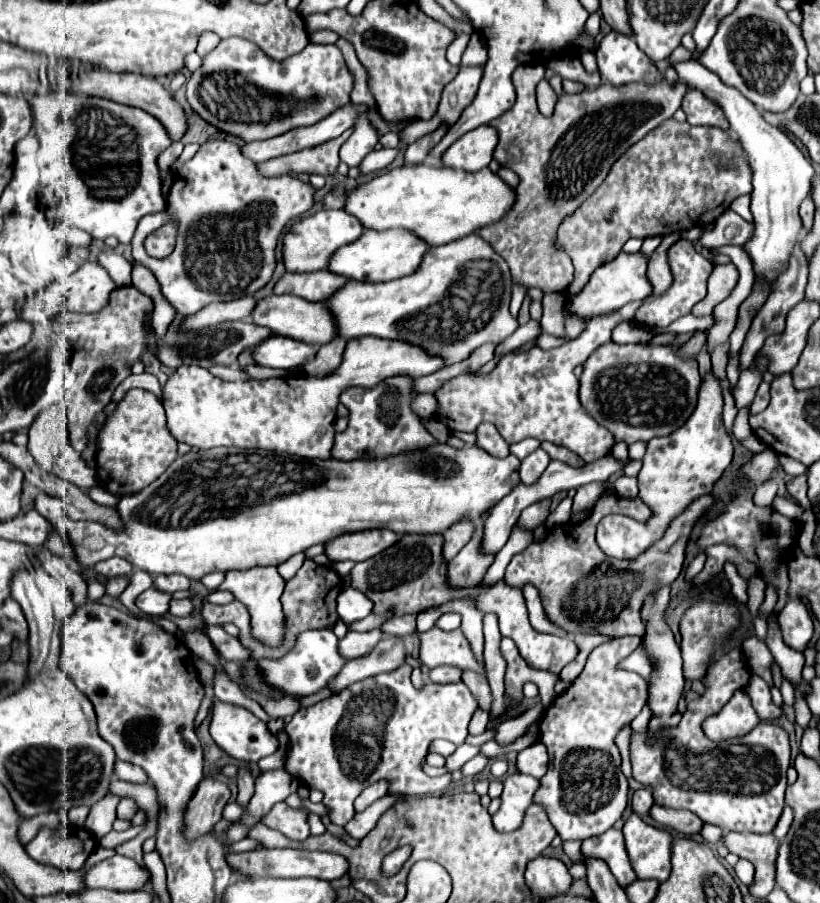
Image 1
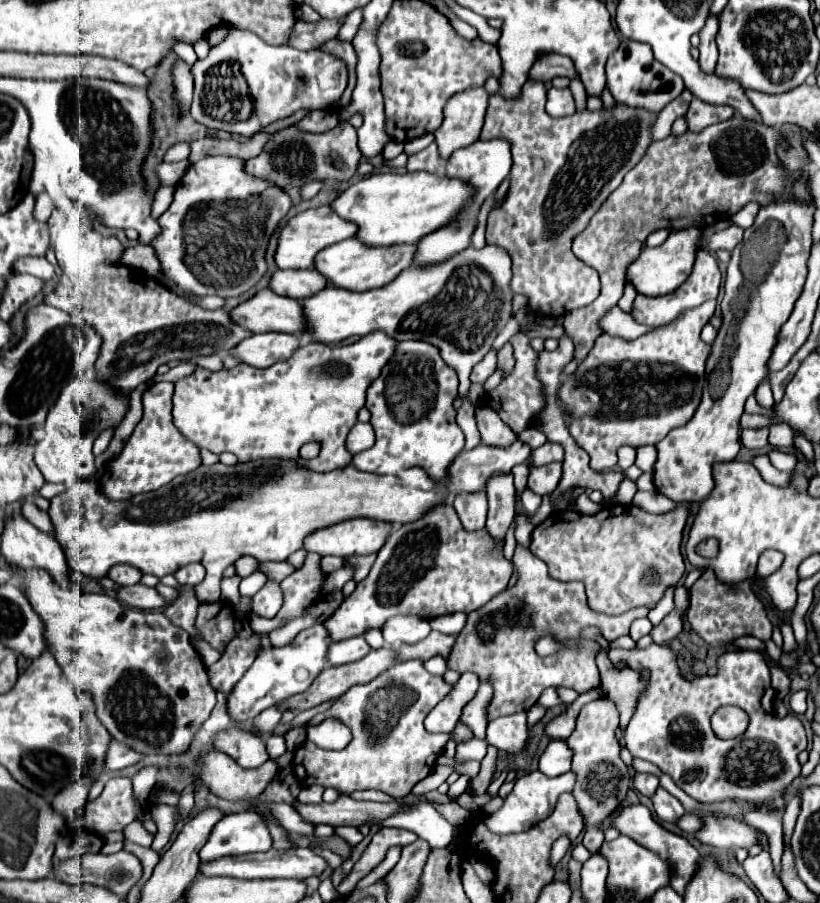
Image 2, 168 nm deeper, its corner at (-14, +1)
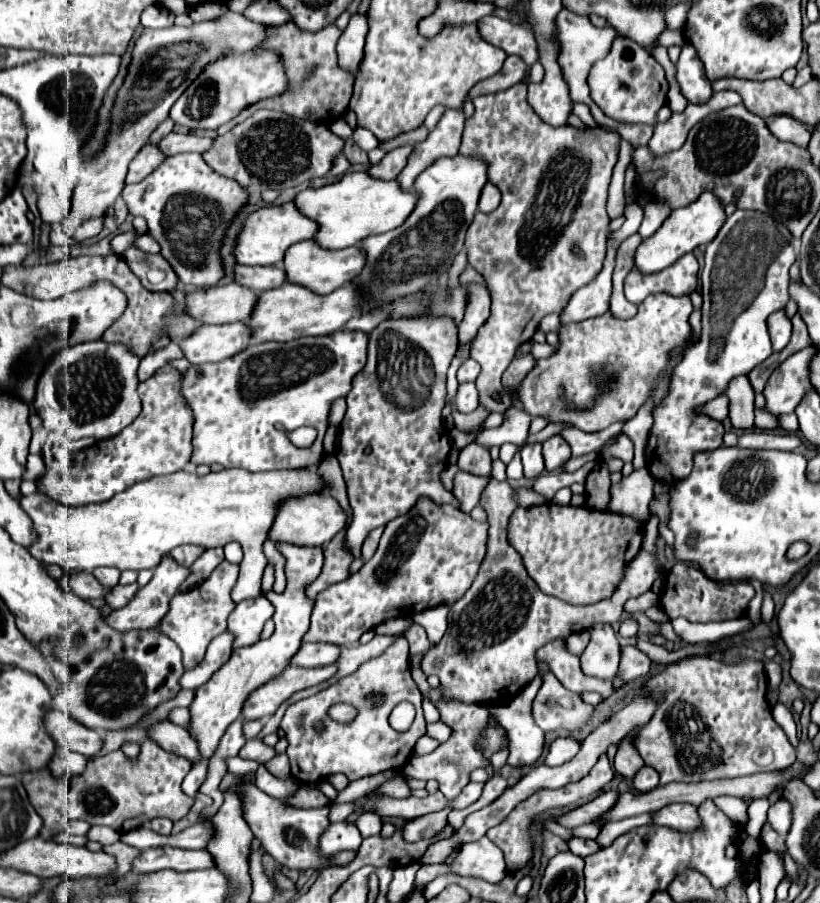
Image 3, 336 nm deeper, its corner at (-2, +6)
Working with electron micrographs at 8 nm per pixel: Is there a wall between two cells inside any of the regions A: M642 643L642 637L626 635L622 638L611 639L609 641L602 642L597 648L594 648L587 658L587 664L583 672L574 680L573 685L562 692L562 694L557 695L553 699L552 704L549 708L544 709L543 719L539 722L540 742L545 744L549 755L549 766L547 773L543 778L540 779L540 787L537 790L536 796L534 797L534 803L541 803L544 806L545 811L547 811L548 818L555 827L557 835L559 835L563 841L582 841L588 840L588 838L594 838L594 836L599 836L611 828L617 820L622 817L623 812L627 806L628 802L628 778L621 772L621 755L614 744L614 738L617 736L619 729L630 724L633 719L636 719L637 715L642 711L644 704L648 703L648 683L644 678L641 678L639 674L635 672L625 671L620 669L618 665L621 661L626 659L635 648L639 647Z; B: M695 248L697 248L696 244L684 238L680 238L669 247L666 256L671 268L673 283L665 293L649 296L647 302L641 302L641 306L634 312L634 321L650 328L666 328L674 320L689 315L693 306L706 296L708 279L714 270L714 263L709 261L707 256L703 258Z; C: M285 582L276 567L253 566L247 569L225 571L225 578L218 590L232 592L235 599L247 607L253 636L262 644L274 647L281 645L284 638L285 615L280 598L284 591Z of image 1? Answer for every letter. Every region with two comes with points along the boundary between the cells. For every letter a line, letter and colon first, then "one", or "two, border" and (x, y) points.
A: one
B: one
C: one

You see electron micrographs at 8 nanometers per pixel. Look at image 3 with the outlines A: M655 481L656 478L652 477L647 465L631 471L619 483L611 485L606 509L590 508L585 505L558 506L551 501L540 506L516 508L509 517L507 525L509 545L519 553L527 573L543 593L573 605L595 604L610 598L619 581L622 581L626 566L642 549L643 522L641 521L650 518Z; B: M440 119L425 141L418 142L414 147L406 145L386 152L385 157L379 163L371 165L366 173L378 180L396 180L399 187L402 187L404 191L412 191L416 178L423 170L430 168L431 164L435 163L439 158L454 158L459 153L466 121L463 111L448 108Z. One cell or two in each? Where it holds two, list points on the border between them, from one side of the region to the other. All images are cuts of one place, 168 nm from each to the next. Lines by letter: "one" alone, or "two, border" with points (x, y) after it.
A: two, border (605, 510), (629, 514), (633, 518), (641, 520)
B: two, border (413, 147), (405, 165), (398, 172), (395, 179)

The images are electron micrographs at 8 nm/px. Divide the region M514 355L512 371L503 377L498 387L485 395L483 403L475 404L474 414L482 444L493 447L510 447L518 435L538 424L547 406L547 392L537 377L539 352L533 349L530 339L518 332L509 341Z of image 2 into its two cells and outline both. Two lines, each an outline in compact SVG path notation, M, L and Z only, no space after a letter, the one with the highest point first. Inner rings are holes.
M518 332L511 337L509 344L513 349L514 367L507 376L503 377L498 387L491 389L485 395L484 402L486 406L492 407L496 414L499 414L500 422L508 425L516 435L521 435L525 430L538 424L541 413L547 406L547 392L537 377L539 352L533 349L530 339Z
M485 402L475 404L474 414L482 444L493 447L510 447L518 440L518 435L505 423L500 422L499 414Z

